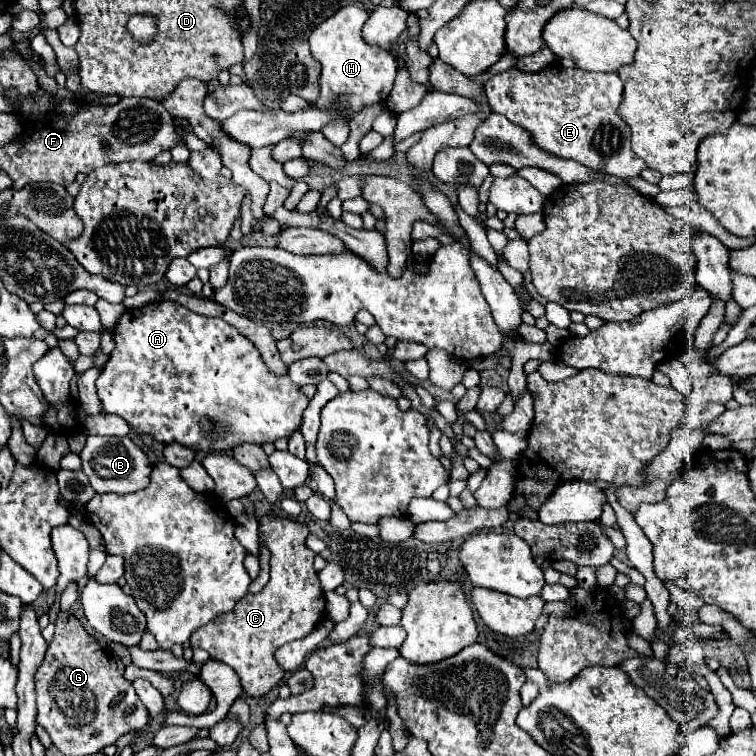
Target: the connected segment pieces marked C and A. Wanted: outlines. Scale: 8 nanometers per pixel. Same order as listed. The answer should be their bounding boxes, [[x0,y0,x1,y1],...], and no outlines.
[[190,515,326,697],[96,301,308,451]]

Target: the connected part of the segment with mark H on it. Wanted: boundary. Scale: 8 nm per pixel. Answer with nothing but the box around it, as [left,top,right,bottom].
[310,7,398,115]

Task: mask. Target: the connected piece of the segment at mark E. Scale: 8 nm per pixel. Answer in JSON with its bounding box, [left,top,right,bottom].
[484,63,646,179]

